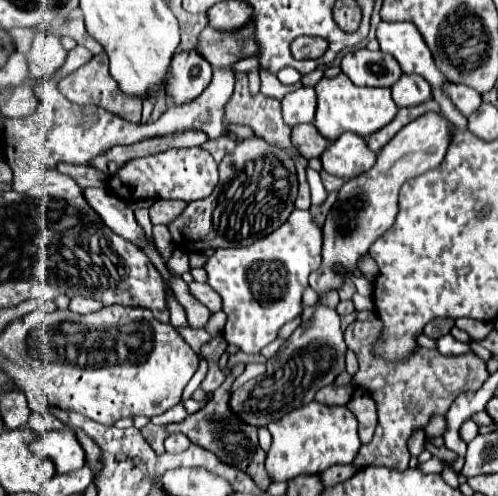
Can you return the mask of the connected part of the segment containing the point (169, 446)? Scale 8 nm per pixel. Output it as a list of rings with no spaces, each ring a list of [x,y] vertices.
[[[170,434],[170,436],[166,438],[164,446],[166,446],[166,452],[178,454],[178,452],[184,452],[184,450],[190,446],[190,440],[188,440],[188,436],[184,436],[184,434]]]

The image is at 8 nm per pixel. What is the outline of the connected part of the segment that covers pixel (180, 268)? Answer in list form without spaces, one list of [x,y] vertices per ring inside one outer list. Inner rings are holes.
[[[174,250],[174,254],[170,256],[170,260],[168,260],[166,264],[168,264],[168,268],[170,268],[172,274],[176,272],[176,276],[180,276],[180,274],[184,274],[184,272],[190,272],[188,256],[186,256],[182,250]]]

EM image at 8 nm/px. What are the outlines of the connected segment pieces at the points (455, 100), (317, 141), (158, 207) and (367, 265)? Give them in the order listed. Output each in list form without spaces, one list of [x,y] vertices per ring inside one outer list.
[[[452,82],[442,84],[442,92],[452,100],[452,104],[456,104],[456,108],[464,116],[470,116],[482,104],[482,96],[476,90],[462,84],[452,84]]]
[[[298,124],[292,128],[292,144],[306,160],[320,158],[322,152],[330,146],[330,142],[320,136],[320,132],[316,132],[314,124]]]
[[[156,200],[150,206],[150,218],[152,224],[170,224],[174,218],[178,218],[188,204],[184,200]]]
[[[366,254],[360,259],[358,263],[358,270],[370,281],[374,280],[379,274],[379,268],[369,254]]]

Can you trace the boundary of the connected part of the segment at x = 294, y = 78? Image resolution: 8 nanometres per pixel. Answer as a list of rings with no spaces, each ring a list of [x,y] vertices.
[[[284,68],[284,70],[280,70],[276,76],[278,76],[278,80],[280,80],[282,84],[296,84],[296,82],[300,82],[300,78],[302,78],[294,68]]]

